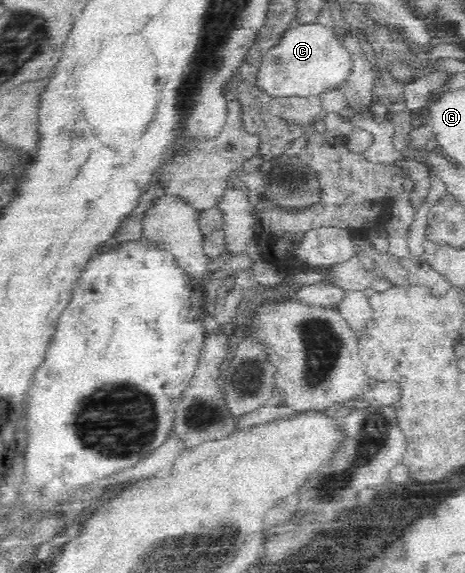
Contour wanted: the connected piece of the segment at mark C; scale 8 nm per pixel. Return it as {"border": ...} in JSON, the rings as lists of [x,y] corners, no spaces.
{"border":[[[318,22],[289,28],[277,44],[265,54],[257,76],[257,84],[272,97],[311,96],[337,87],[351,72],[351,55],[345,50],[335,27]]]}

